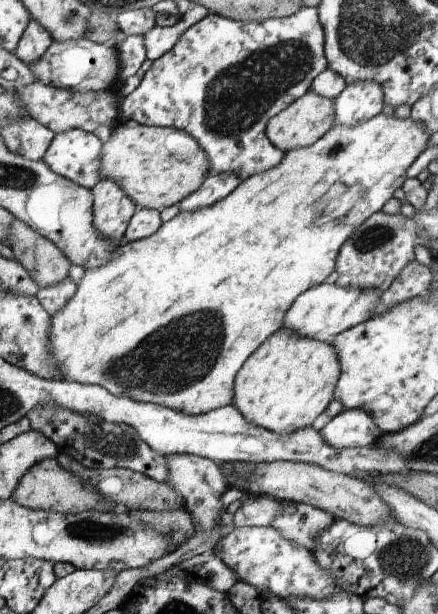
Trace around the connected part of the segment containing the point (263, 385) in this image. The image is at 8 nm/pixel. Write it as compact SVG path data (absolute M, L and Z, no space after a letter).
M282 327L272 338L262 343L241 367L236 377L236 397L232 405L240 410L244 419L250 420L250 423L256 427L264 427L278 435L290 435L293 431L312 427L314 419L328 409L330 402L335 398L340 379L340 356L334 349L332 341L326 343L326 341L302 337Z

